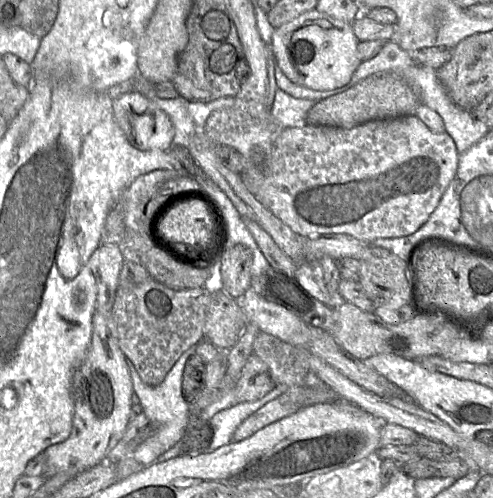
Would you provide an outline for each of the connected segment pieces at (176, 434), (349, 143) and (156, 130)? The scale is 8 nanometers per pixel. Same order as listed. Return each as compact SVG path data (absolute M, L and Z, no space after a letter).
M196 346L190 347L182 354L180 359L167 374L164 381L157 386L145 384L140 378L133 362L126 357L126 364L133 383L133 391L138 395L140 404L143 406L148 417L149 426L152 428L152 434L136 448L132 449L126 457L136 459L144 466L150 466L167 450L178 444L183 437L191 408L190 403L183 394L183 372L187 360L195 353L195 347Z
M417 115L371 120L352 128L306 125L285 128L273 144L270 171L261 182L240 175L273 215L302 237L345 234L366 243L418 231L438 206L456 175L460 154L447 132L430 130Z
M129 91L113 99L114 119L127 140L137 149L168 151L172 147L174 127L168 115L149 97Z

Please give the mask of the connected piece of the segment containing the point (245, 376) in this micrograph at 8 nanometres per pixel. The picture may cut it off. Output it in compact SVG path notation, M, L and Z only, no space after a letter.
M256 355L250 356L237 381L238 401L240 403L257 401L275 387L267 364Z

